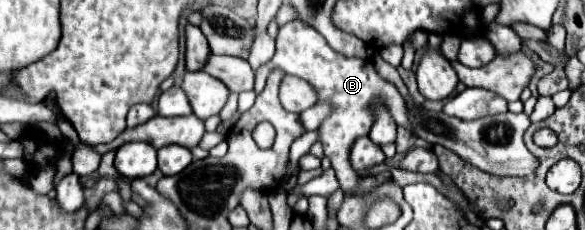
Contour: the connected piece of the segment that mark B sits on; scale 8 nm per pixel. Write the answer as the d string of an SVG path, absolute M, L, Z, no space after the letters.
M299 20L287 22L279 28L275 56L267 64L263 64L261 70L255 72L255 92L257 94L263 90L269 70L273 70L273 68L283 68L287 74L307 80L317 90L321 102L325 100L335 106L333 114L319 126L319 134L321 134L321 144L323 144L325 156L331 160L331 166L337 172L337 180L339 180L345 196L355 192L357 180L359 180L359 176L355 174L355 170L351 168L351 162L349 162L351 142L355 142L355 138L369 134L371 124L373 124L369 104L373 100L377 100L377 98L385 100L397 126L403 126L407 132L411 132L411 126L407 126L407 108L405 108L403 96L397 92L397 88L393 84L383 80L375 72L373 62L361 60L361 58L347 58L347 56L341 56L339 52L333 52L333 48L327 44L327 40L317 30L311 26L305 26Z

